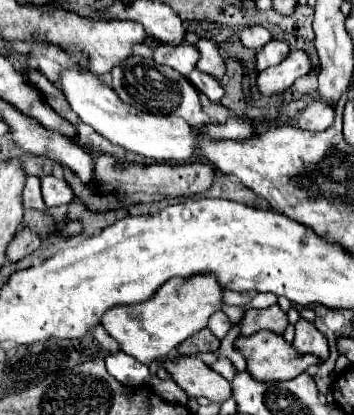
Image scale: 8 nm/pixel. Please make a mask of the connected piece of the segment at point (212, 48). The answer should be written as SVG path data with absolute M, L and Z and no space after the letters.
M200 39L196 43L198 51L200 51L200 61L196 63L196 69L202 71L202 73L208 73L216 79L222 79L226 67L224 67L224 59L220 57L218 53L218 45L214 41L208 41L208 39Z

